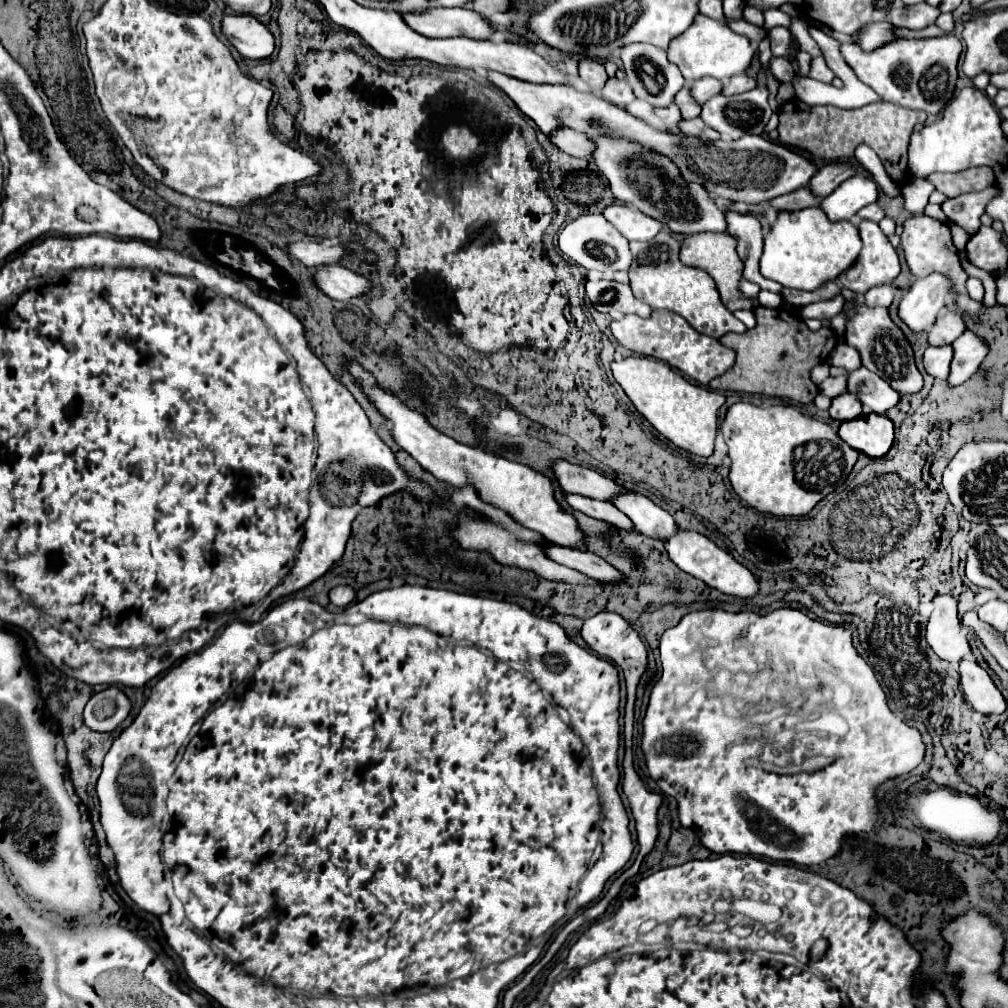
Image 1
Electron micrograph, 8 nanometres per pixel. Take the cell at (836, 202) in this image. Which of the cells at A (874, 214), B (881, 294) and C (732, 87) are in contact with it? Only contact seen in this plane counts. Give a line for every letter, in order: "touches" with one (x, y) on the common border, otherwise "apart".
A: touches (862, 207)
B: apart
C: apart

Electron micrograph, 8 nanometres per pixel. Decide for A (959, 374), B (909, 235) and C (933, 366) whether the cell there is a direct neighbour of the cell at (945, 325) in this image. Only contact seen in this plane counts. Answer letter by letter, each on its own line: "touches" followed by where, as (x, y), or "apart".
A: touches (958, 336)
B: touches (959, 312)
C: touches (939, 346)

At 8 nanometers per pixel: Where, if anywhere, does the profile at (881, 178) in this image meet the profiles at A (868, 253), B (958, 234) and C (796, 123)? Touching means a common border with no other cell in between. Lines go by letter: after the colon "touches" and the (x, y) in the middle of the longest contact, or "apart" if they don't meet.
A: apart
B: apart
C: touches (874, 151)

